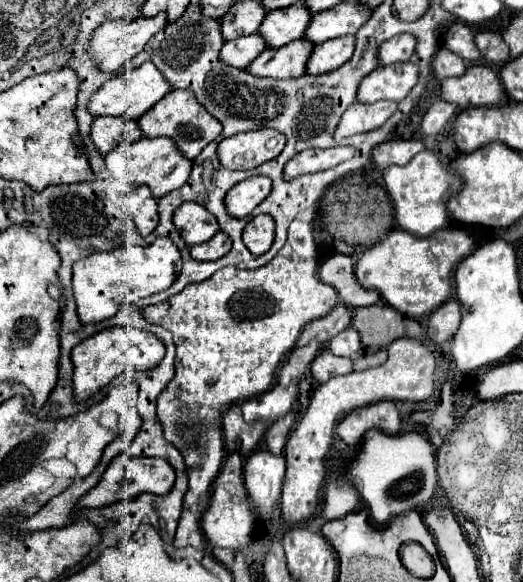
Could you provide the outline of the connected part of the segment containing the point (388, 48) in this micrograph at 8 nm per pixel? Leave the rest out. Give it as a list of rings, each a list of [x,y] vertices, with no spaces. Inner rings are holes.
[[[412,34],[394,36],[380,46],[378,60],[382,66],[396,64],[396,62],[408,62],[414,52],[414,46],[416,46],[416,38]]]

